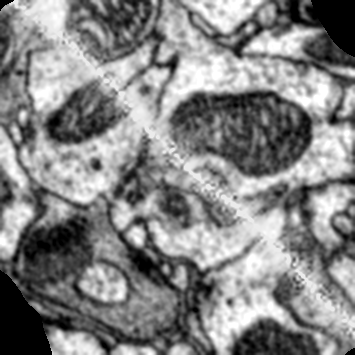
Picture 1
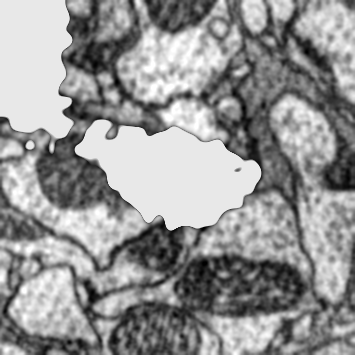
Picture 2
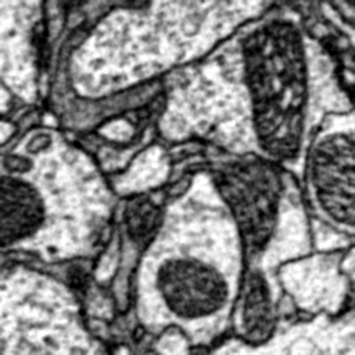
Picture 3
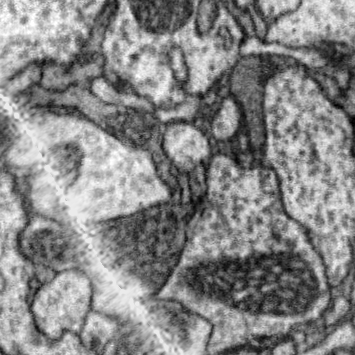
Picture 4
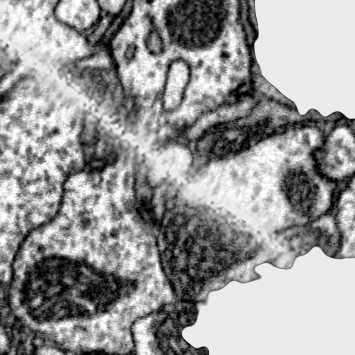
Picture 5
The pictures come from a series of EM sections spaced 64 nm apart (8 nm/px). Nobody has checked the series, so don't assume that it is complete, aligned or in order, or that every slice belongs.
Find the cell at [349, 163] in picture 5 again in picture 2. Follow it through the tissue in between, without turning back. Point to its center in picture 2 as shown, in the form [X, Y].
[2, 147]

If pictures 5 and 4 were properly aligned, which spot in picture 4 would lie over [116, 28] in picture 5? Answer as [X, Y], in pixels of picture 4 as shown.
[238, 14]

